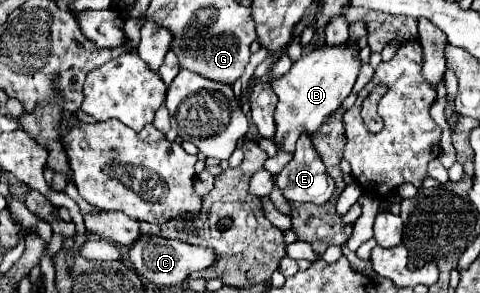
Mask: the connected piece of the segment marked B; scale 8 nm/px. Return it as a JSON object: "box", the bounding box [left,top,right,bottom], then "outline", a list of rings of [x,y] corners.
{"box":[271,39,359,153],"outline":[[[349,39],[345,45],[321,45],[315,47],[307,53],[303,53],[293,67],[271,81],[271,87],[275,95],[279,97],[277,111],[275,111],[275,123],[277,123],[277,133],[275,133],[275,145],[281,147],[283,151],[293,153],[295,141],[303,131],[309,135],[317,131],[325,117],[337,109],[345,101],[345,97],[351,93],[357,75],[359,75],[359,45],[357,39]]]}

